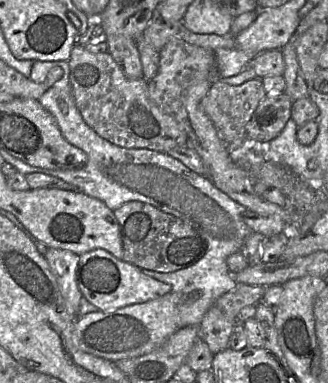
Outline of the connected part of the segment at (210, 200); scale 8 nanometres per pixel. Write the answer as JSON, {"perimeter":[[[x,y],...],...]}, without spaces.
{"perimeter":[[[68,61],[50,63],[53,64],[51,68],[61,68],[63,75],[45,90],[38,101],[55,118],[64,138],[87,155],[87,162],[80,168],[69,170],[50,170],[34,167],[23,161],[21,163],[36,169],[36,173],[48,174],[71,184],[77,191],[104,202],[111,210],[127,202],[139,201],[180,218],[196,229],[207,245],[206,253],[200,260],[175,272],[142,272],[171,285],[171,292],[188,294],[189,298],[181,300],[178,305],[180,329],[186,326],[199,327],[203,316],[216,299],[235,288],[238,283],[227,268],[227,258],[240,251],[245,240],[253,233],[243,220],[247,209],[216,188],[205,175],[190,170],[166,152],[123,148],[100,137],[85,123],[75,105],[69,82]]]}

